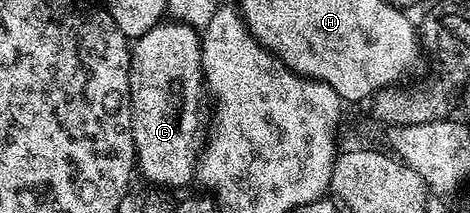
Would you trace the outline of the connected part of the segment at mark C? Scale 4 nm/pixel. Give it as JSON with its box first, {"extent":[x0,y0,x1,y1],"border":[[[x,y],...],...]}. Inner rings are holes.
{"extent":[129,20,206,186],"border":[[[162,20],[151,32],[132,43],[129,55],[129,99],[133,121],[136,169],[157,186],[185,186],[195,178],[197,133],[202,133],[201,97],[206,97],[205,73],[201,70],[201,34],[185,22]],[[165,78],[173,78],[165,90]]]}

